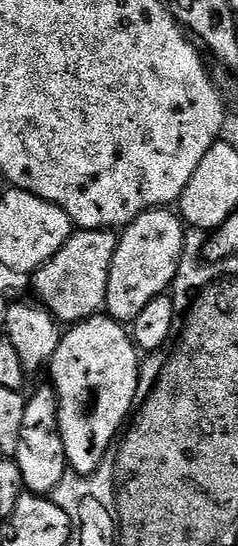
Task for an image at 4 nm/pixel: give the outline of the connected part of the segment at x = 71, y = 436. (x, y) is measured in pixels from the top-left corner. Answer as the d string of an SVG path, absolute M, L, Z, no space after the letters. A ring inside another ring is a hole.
M109 315L90 316L81 324L73 325L63 335L48 365L49 383L58 396L58 429L64 438L66 462L69 471L77 472L79 476L91 476L98 469L111 442L123 431L130 413L136 407L140 352L131 333L122 328L125 327L119 321L111 320Z

